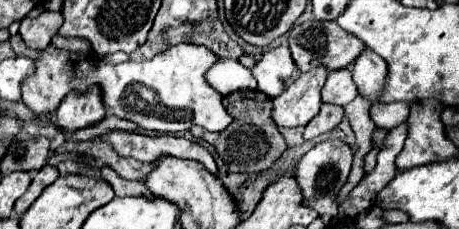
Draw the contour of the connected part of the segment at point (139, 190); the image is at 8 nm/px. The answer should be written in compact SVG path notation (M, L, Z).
M108 166L101 169L101 175L112 186L115 195L118 197L140 195L144 195L147 198L154 197L144 182L125 180L119 177L115 171Z

